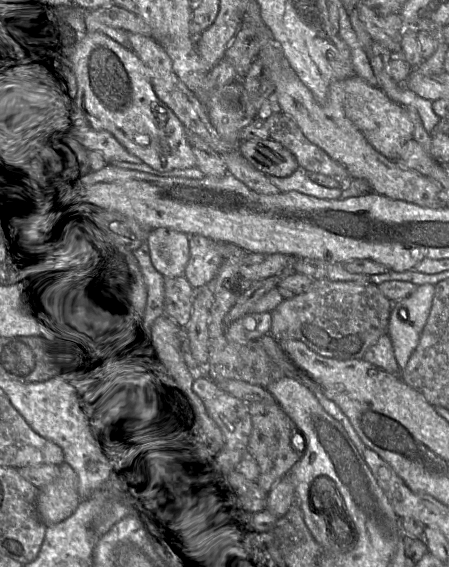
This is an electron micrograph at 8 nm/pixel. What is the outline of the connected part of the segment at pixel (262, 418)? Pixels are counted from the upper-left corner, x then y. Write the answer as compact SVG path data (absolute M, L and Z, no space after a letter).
M249 403L252 431L247 452L258 463L259 472L256 478L258 486L266 494L284 476L288 475L305 451L306 442L303 434L288 417L281 406L276 403Z

